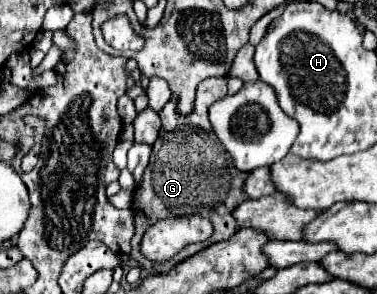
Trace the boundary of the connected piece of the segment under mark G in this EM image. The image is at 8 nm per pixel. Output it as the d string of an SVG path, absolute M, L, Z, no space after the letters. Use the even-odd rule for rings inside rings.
M211 77L211 79L205 79L205 81L199 83L197 93L195 93L195 99L197 99L195 103L197 105L195 105L193 113L179 115L179 111L177 111L179 97L177 95L173 95L167 101L167 105L159 111L159 117L161 117L159 139L153 145L151 161L149 161L149 167L147 167L147 171L143 175L143 185L135 191L135 203L133 203L135 237L131 241L131 245L133 245L131 257L149 271L167 273L175 263L195 255L205 245L213 245L213 243L229 239L239 229L239 225L237 225L237 221L233 217L233 209L249 199L247 193L245 193L245 181L247 181L249 173L239 171L233 165L231 155L227 153L223 143L219 143L219 139L213 133L211 123L209 123L209 107L215 101L223 99L225 95L227 95L227 77ZM191 137L193 137L193 161L191 161ZM187 139L189 139L189 149L187 149ZM173 215L201 215L201 217L209 219L213 223L213 229L215 229L213 237L209 237L207 243L193 245L191 249L179 251L173 257L173 261L153 263L153 261L145 259L141 249L139 249L143 233L153 223L157 223L159 219L173 217Z

